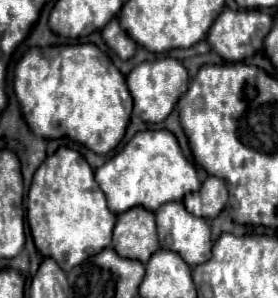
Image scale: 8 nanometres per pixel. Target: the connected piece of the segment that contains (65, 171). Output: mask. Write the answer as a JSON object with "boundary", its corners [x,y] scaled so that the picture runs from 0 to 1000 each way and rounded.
{"boundary":[[[245,493],[173,523],[129,574],[101,641],[101,748],[129,836],[187,862],[230,909],[353,856],[403,815],[417,721],[381,695],[381,661],[309,534]]]}

